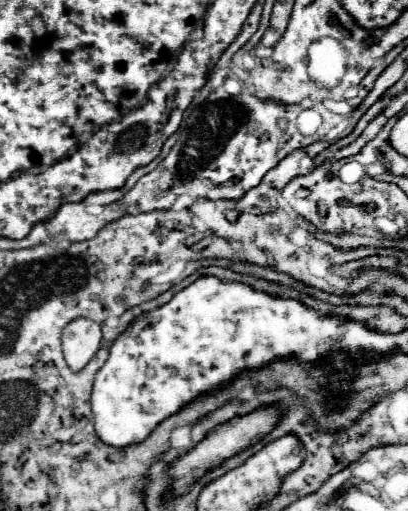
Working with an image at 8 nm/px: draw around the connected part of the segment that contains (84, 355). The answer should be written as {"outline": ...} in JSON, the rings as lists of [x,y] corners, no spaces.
{"outline":[[[77,317],[63,329],[63,357],[73,371],[81,371],[97,353],[101,345],[101,327],[99,323]]]}

